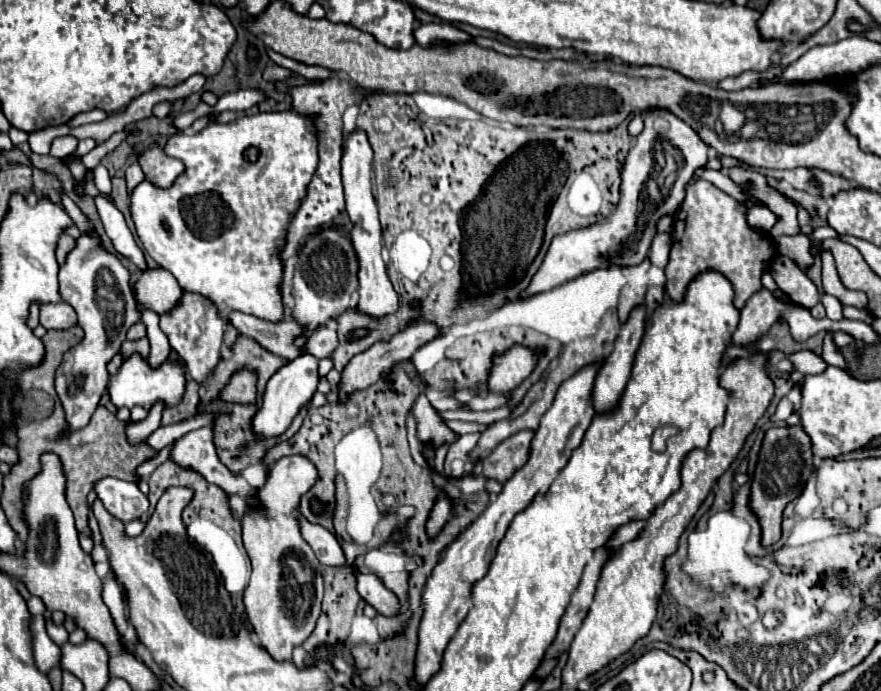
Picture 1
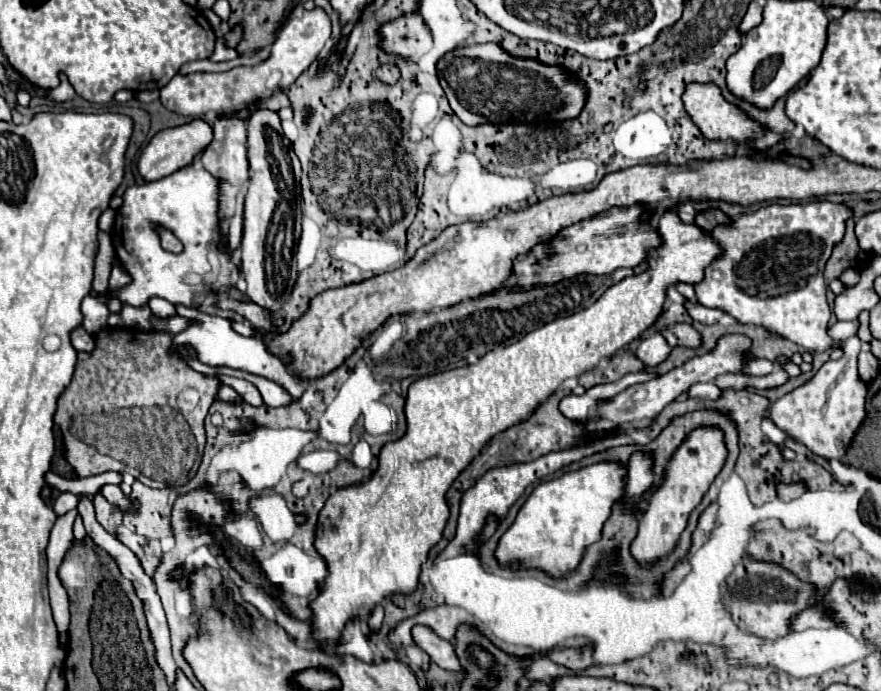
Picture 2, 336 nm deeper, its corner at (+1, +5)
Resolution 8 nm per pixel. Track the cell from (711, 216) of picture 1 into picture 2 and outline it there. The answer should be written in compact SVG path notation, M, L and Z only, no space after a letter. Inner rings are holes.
M828 201L792 203L792 205L766 205L758 211L744 213L740 217L730 217L730 225L716 225L712 229L714 243L722 253L704 269L704 279L694 285L696 299L710 309L720 309L732 315L742 325L764 327L776 337L790 339L808 351L824 351L830 347L840 347L840 341L828 337L830 307L826 303L826 281L822 277L830 249L844 235L844 221L852 217L846 205L836 205Z

